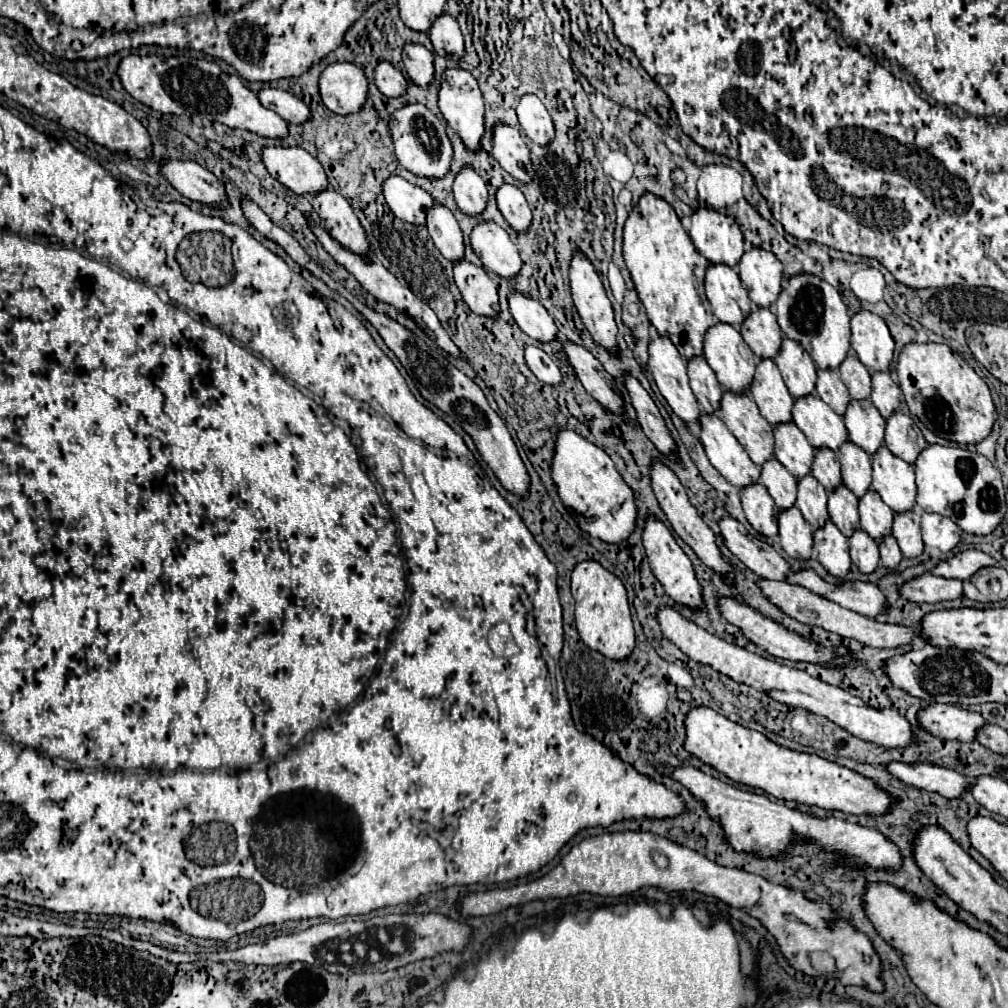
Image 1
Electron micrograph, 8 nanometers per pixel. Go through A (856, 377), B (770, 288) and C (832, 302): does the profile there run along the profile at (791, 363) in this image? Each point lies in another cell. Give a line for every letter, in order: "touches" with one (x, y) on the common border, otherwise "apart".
A: apart
B: apart
C: touches (803, 349)

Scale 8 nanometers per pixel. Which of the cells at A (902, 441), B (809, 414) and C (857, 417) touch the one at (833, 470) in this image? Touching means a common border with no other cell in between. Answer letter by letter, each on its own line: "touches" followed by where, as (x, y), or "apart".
A: apart
B: touches (827, 447)
C: apart

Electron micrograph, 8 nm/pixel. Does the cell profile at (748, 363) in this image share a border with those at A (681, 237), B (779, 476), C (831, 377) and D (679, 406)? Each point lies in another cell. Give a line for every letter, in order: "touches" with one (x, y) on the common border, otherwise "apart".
A: touches (703, 336)
B: apart
C: apart
D: apart

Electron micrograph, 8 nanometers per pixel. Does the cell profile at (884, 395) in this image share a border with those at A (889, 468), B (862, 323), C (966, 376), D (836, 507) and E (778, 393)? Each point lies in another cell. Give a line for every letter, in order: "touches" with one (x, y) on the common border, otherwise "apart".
A: apart
B: touches (880, 371)
C: touches (897, 382)
D: apart
E: apart

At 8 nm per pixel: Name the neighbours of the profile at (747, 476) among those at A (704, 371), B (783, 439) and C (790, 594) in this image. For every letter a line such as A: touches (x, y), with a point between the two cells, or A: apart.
A: touches (708, 413)
B: apart
C: apart

